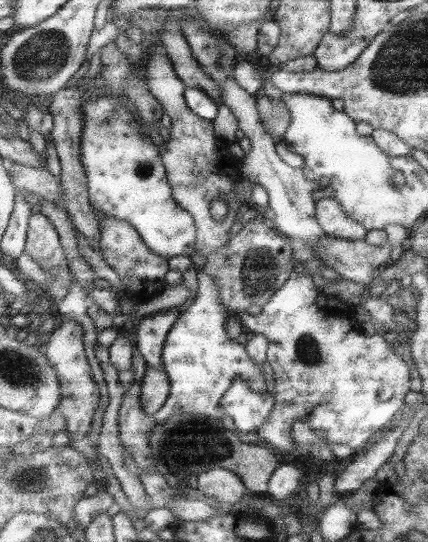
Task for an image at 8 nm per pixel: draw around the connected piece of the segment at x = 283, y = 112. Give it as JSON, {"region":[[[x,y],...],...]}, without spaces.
{"region":[[[261,92],[256,96],[256,108],[263,129],[270,133],[275,144],[282,142],[291,125],[290,111],[285,103],[280,98],[270,98]]]}

